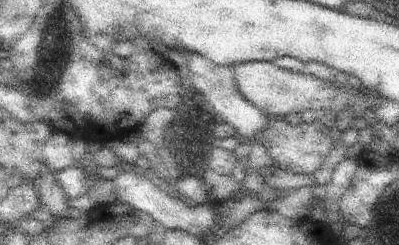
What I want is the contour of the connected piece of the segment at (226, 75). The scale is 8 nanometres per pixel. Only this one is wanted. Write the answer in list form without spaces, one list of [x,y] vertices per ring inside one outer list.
[[[198,53],[190,54],[187,64],[193,84],[192,88],[204,101],[205,106],[220,115],[226,123],[232,124],[244,138],[249,140],[254,138],[259,144],[262,144],[260,134],[262,134],[262,130],[266,130],[269,116],[266,111],[254,106],[247,98],[244,98],[244,94],[240,92],[240,88],[236,84],[234,66],[216,64]]]

